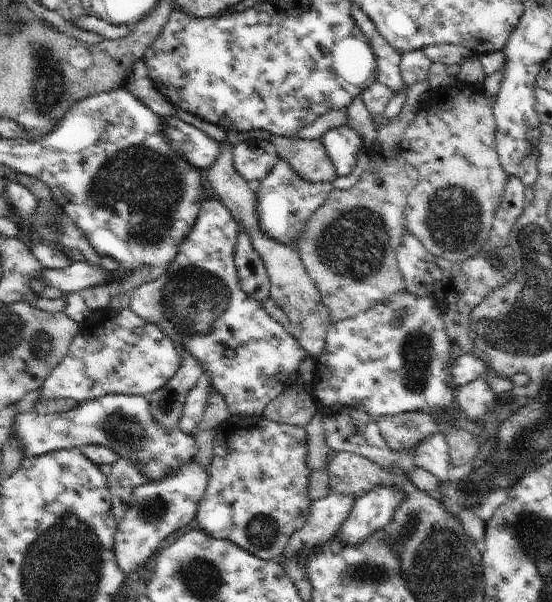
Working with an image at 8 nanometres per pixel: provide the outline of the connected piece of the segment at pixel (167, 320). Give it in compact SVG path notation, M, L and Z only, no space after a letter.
M210 198L202 207L193 230L181 243L173 263L153 279L131 292L128 309L144 321L153 323L177 347L184 348L199 361L203 373L210 376L212 391L218 392L232 415L261 417L265 407L299 380L299 365L307 353L277 321L241 288L235 262L241 229L227 207Z

